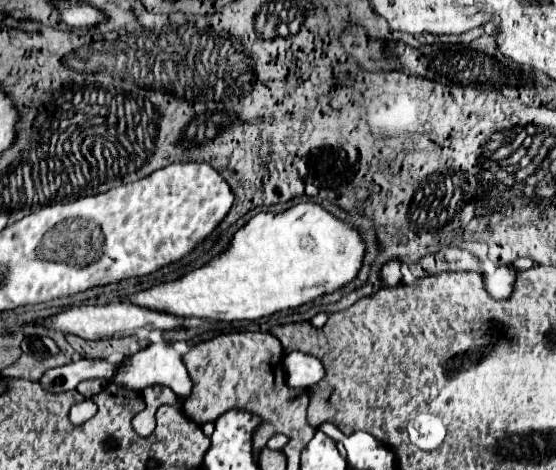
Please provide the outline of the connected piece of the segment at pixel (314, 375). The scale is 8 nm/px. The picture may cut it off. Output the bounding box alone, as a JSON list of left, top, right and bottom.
[285,351,325,387]

